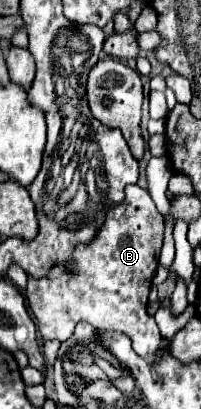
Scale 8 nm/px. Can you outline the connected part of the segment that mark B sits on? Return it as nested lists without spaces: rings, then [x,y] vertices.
[[[126,186],[126,198],[114,204],[98,228],[98,234],[88,244],[78,244],[70,262],[54,264],[42,278],[28,276],[26,300],[44,340],[64,342],[74,332],[80,320],[86,320],[96,330],[122,332],[132,340],[138,356],[150,360],[162,346],[160,330],[148,316],[148,292],[164,238],[164,222],[150,194],[140,186]]]

